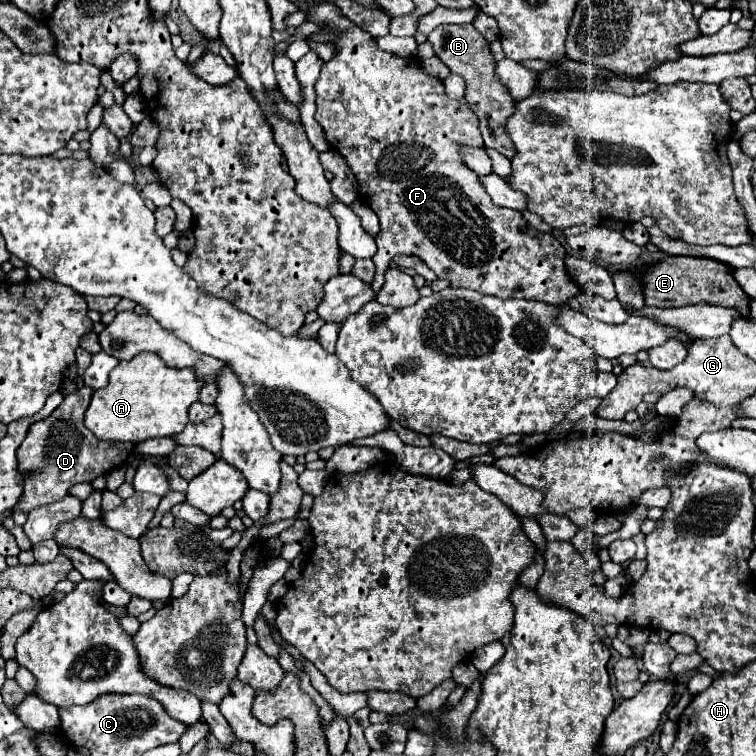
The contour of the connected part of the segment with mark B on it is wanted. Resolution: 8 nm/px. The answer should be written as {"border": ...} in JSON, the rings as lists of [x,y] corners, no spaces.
{"border":[[[442,24],[428,34],[428,42],[434,46],[436,56],[452,72],[466,78],[466,102],[480,118],[480,132],[486,148],[494,148],[510,160],[516,150],[512,148],[512,140],[508,140],[508,132],[504,132],[504,124],[508,116],[512,116],[516,100],[512,100],[512,96],[508,96],[508,88],[496,80],[496,60],[492,58],[490,44],[472,24]]]}

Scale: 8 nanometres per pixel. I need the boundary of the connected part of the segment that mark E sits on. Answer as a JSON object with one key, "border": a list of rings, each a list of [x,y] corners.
{"border":[[[668,256],[650,264],[642,272],[644,280],[644,304],[654,308],[680,308],[688,304],[714,304],[736,308],[742,316],[748,316],[748,296],[732,278],[730,268],[718,260],[692,258],[692,256]]]}

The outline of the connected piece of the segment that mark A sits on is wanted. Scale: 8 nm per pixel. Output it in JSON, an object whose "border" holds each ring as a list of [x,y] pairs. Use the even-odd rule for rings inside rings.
{"border":[[[138,354],[130,362],[120,362],[112,372],[110,372],[110,382],[102,388],[96,390],[92,396],[92,402],[86,410],[86,428],[96,432],[100,440],[118,440],[118,442],[142,442],[148,438],[156,436],[174,436],[184,430],[188,424],[188,408],[192,402],[198,400],[198,392],[204,386],[204,378],[200,378],[194,368],[170,368],[164,364],[164,360],[156,354]]]}

